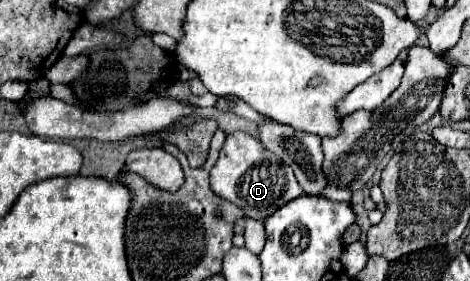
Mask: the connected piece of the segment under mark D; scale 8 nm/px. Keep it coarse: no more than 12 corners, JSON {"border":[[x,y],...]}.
{"border":[[227,136],[211,188],[265,220],[305,194],[273,152]]}

